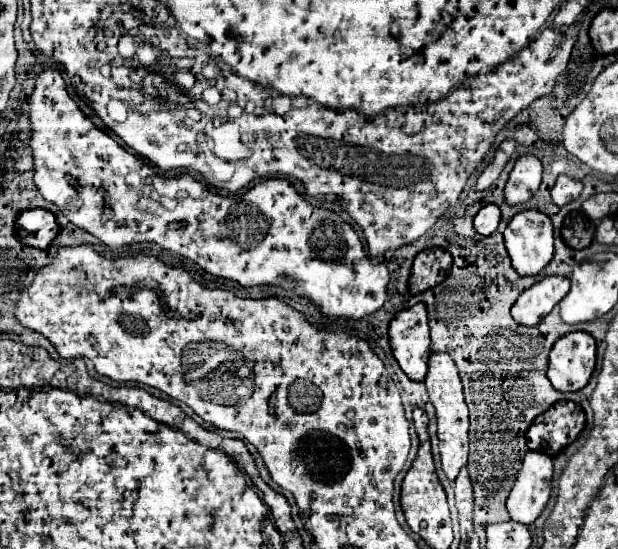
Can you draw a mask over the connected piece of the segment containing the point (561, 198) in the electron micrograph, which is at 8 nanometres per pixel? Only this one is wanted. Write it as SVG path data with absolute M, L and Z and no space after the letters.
M559 175L557 177L557 183L553 185L551 189L551 197L555 201L555 205L567 205L569 201L577 199L583 191L583 183L579 179L573 179L573 177L567 177L567 175Z

